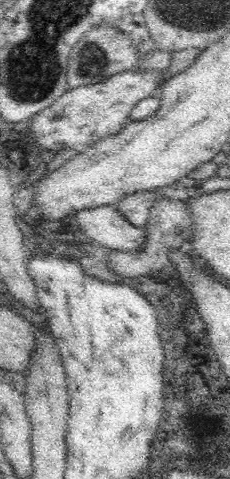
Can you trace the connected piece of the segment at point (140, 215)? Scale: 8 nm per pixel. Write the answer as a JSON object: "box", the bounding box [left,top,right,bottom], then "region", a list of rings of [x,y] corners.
{"box":[116,189,163,228],"region":[[[159,189],[129,194],[116,208],[131,222],[131,225],[145,228],[153,204],[161,198],[163,196]]]}

